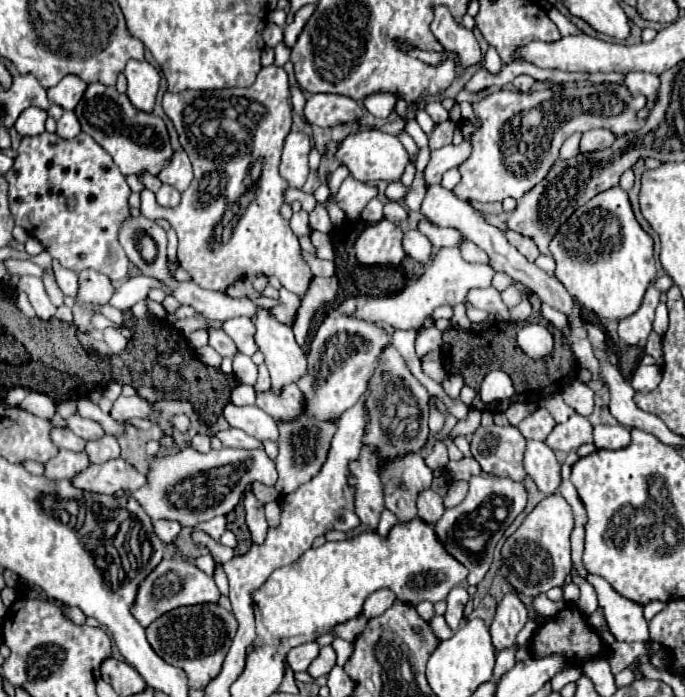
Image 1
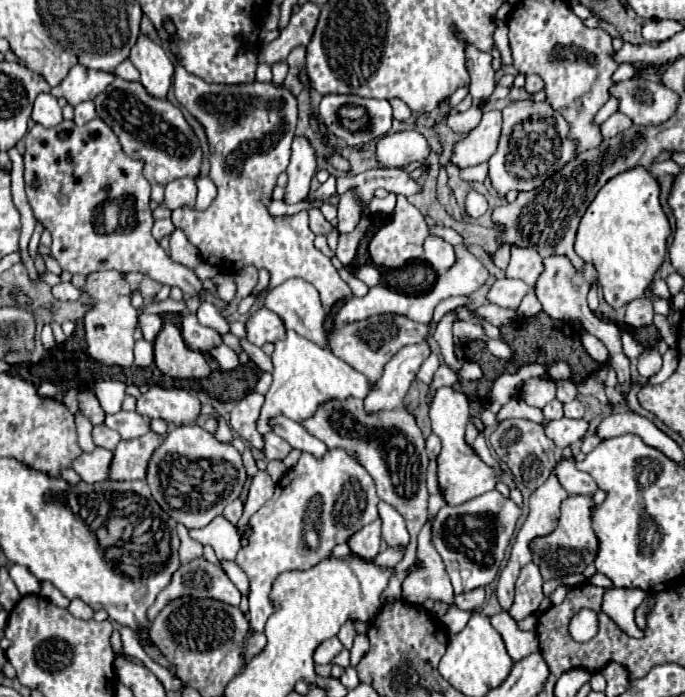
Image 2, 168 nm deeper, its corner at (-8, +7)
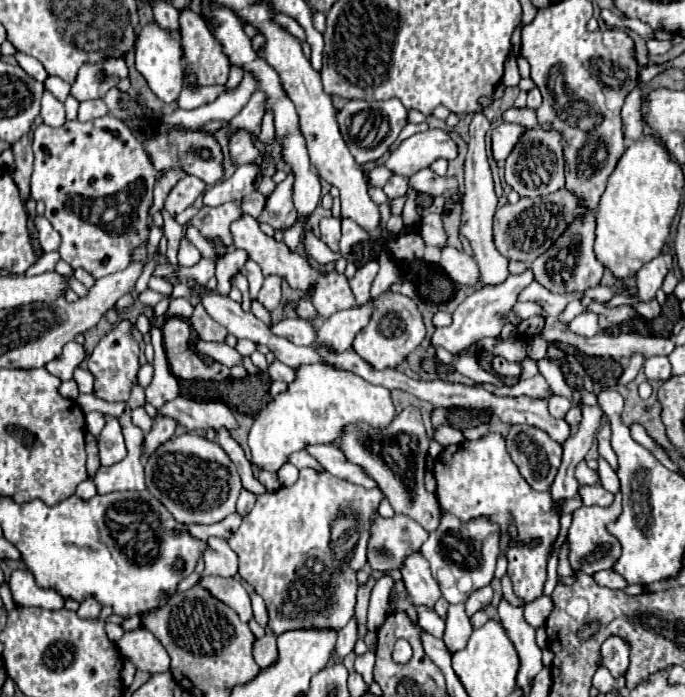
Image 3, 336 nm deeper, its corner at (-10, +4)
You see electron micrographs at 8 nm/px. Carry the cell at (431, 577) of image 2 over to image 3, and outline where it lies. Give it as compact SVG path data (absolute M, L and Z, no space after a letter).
M456 603L448 607L448 617L446 617L446 633L444 633L444 643L446 647L456 653L466 647L466 641L472 633L472 625L468 615L464 613L464 603Z

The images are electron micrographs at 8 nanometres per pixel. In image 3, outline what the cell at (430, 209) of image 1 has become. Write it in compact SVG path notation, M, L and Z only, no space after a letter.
M377 166L369 173L369 184L373 187L383 188L392 172L385 166Z

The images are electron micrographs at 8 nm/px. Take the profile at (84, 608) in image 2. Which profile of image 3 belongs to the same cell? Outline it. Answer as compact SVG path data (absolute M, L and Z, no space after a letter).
M86 599L86 601L82 601L80 603L80 609L78 609L78 615L82 617L82 619L98 619L98 615L100 615L100 609L102 609L102 605L96 601L96 599Z

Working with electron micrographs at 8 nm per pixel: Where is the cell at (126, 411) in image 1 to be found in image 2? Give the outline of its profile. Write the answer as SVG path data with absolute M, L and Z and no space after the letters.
M152 386L148 392L144 392L136 402L136 412L150 416L150 418L162 418L166 422L174 424L188 424L194 422L200 410L200 402L194 394L178 388L160 388Z

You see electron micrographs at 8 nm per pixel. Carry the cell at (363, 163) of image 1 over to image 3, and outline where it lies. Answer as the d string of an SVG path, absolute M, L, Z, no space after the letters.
M428 129L424 133L416 133L410 139L402 141L396 151L386 159L386 167L396 173L410 177L416 171L432 165L436 159L452 161L458 155L458 147L452 141L450 133L444 129Z

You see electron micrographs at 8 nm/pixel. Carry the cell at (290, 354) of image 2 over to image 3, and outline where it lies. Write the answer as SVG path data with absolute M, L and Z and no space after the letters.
M302 365L296 369L296 381L290 383L288 391L274 397L274 401L258 413L248 437L252 451L250 463L256 469L276 473L284 463L288 463L292 453L304 451L308 445L316 443L336 443L336 439L342 435L342 429L350 423L364 421L374 429L386 429L394 417L396 407L388 389L370 385L354 373L332 369L328 365Z

